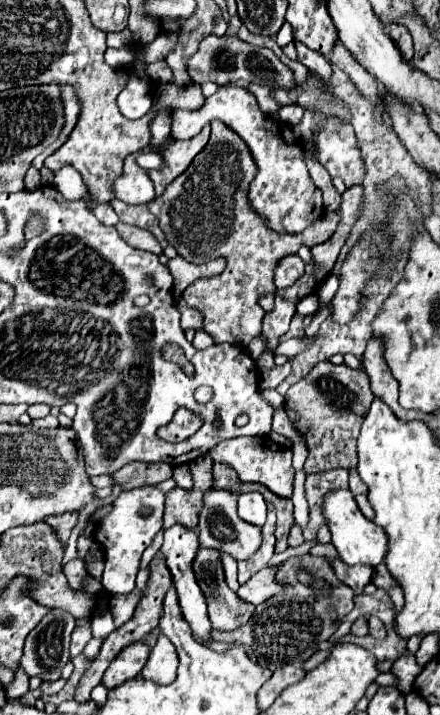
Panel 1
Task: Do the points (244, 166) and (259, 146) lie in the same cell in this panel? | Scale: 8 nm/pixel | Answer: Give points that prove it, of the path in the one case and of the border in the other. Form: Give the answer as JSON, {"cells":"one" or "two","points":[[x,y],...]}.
{"cells":"two","points":[[210,124],[213,120],[223,121],[249,147],[254,163],[256,163],[257,171],[249,186],[248,201],[250,207],[262,218]]}

